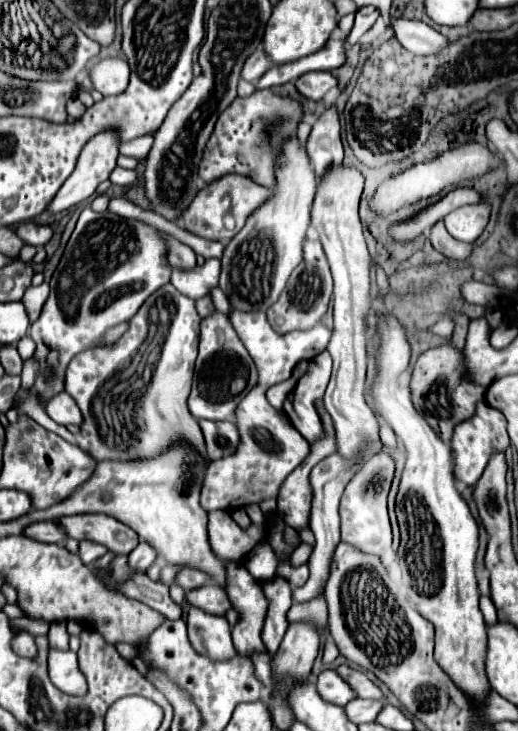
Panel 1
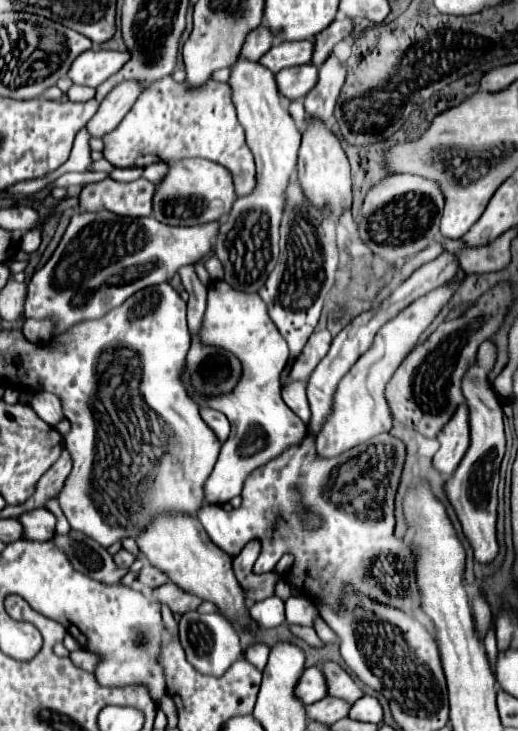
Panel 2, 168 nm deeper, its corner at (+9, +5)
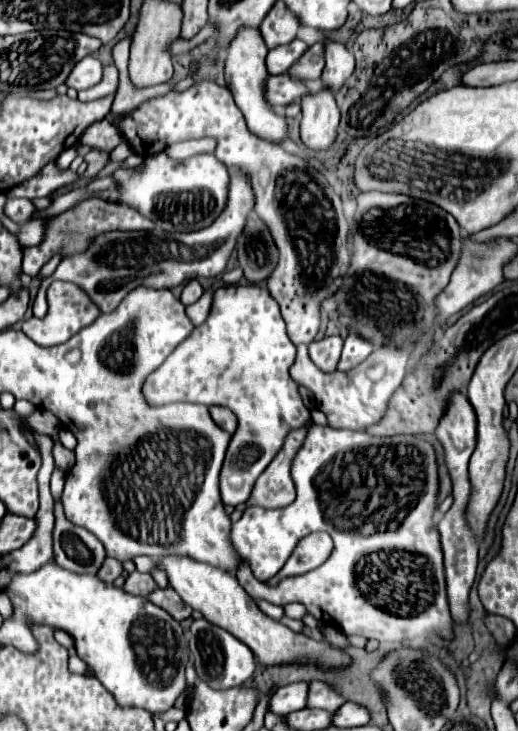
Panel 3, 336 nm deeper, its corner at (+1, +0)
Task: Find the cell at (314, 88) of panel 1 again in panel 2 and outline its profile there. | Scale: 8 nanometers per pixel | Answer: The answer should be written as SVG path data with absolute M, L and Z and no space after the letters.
M312 64L284 68L276 74L278 92L288 100L304 98L316 84L316 78L318 78L318 68Z

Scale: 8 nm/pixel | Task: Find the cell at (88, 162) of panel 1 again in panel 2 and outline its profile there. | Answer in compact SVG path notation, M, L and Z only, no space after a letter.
M136 80L120 82L118 86L114 86L114 90L110 90L110 94L100 104L94 118L88 122L90 136L102 138L106 132L114 130L120 124L120 120L128 114L128 110L134 106L140 94L142 94L142 84Z

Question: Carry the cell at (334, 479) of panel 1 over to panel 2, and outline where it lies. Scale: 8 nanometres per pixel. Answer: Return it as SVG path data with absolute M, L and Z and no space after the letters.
M460 280L440 286L438 290L432 290L430 294L412 302L406 310L402 310L396 318L392 318L378 330L372 348L366 354L362 354L358 362L350 368L350 372L338 382L338 388L332 398L332 410L326 416L326 422L322 424L322 430L318 432L316 438L316 450L320 456L332 458L352 446L358 446L360 442L368 442L368 438L376 434L390 432L392 416L390 416L388 402L384 398L384 388L390 382L396 368L412 352L420 334L432 324L438 312L452 300L458 288L460 288Z

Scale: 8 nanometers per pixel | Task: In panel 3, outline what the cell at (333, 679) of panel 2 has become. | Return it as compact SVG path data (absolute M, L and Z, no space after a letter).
M314 681L310 685L310 695L308 695L308 707L316 707L316 709L326 709L326 711L338 711L338 707L342 707L346 703L344 695L324 683L324 681Z

